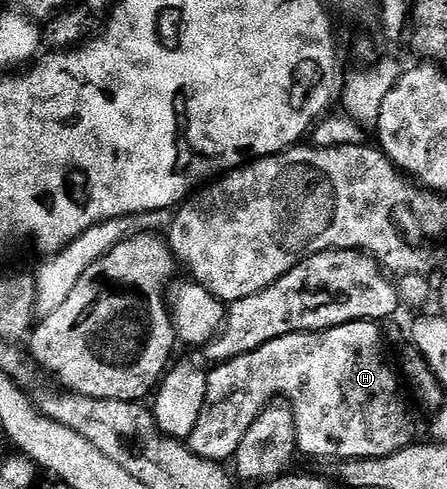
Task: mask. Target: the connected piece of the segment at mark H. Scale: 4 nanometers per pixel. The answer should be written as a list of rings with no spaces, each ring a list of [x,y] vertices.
[[[351,321],[350,323],[339,325],[338,327],[334,327],[333,329],[323,329],[321,333],[295,333],[294,335],[282,335],[278,339],[274,339],[270,343],[266,343],[262,347],[258,347],[254,351],[250,351],[246,355],[238,355],[237,357],[235,357],[234,359],[230,359],[229,361],[219,362],[219,364],[217,364],[215,368],[213,368],[216,370],[211,370],[211,372],[208,373],[206,403],[202,407],[202,415],[198,415],[197,426],[194,427],[193,433],[190,434],[190,436],[188,436],[186,440],[188,448],[194,451],[194,455],[198,455],[202,459],[210,459],[211,461],[218,461],[221,463],[227,462],[227,457],[228,460],[235,458],[236,452],[238,451],[238,443],[242,443],[242,435],[246,435],[246,431],[250,431],[250,427],[258,419],[258,415],[263,411],[263,409],[267,409],[268,406],[273,404],[273,402],[275,402],[277,399],[286,399],[287,404],[290,406],[292,414],[294,415],[294,421],[296,423],[296,447],[301,454],[305,453],[305,455],[308,457],[317,457],[317,459],[320,461],[332,461],[331,463],[339,463],[341,461],[349,461],[350,459],[374,459],[375,457],[385,457],[386,455],[394,455],[398,451],[402,451],[408,445],[413,444],[414,441],[414,437],[412,437],[412,413],[410,410],[408,410],[408,401],[406,398],[404,398],[403,391],[400,390],[401,378],[398,376],[398,373],[398,378],[396,378],[396,373],[394,370],[392,370],[391,363],[388,362],[388,353],[386,350],[384,350],[384,333],[380,329],[383,328],[381,328],[381,326],[374,321]]]

